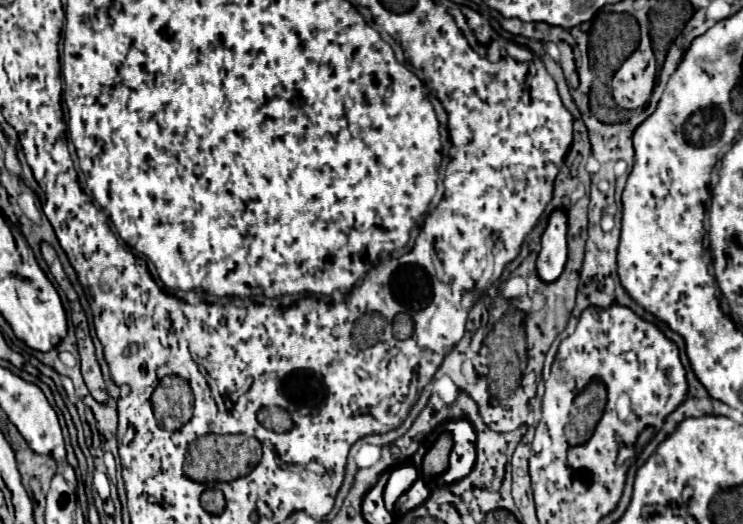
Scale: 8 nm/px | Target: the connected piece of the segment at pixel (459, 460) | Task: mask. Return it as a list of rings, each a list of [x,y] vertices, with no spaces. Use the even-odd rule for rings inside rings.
[[[458,418],[458,420],[448,420],[444,422],[444,428],[452,432],[454,436],[454,446],[450,452],[450,464],[448,470],[441,476],[438,486],[450,486],[456,482],[456,478],[464,478],[474,466],[476,460],[476,430],[470,420]]]

